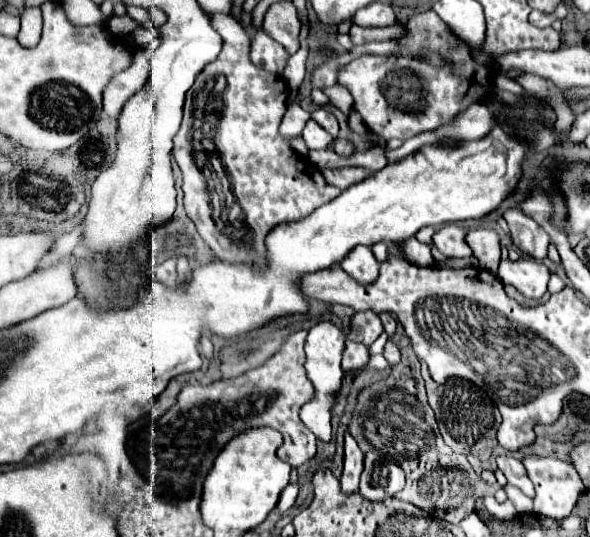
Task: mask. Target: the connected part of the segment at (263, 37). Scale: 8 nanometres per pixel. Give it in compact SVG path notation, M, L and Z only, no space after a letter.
M256 30L250 42L250 60L268 72L280 74L288 60L288 54L284 46L274 42L264 30Z

